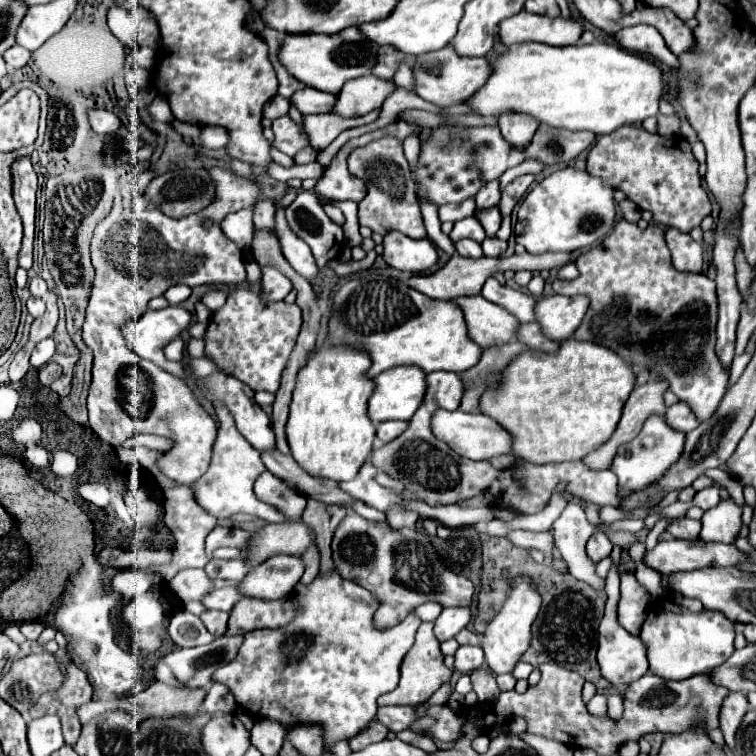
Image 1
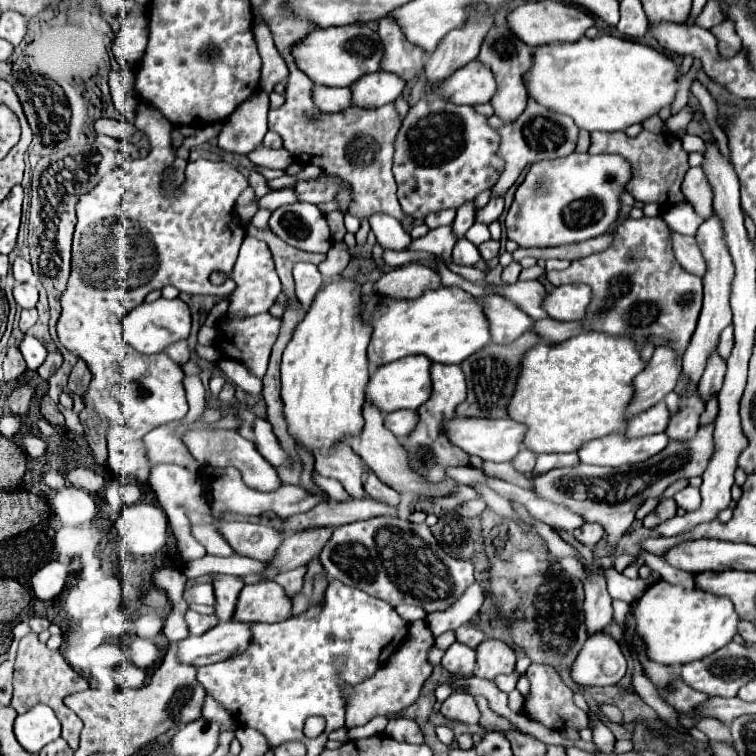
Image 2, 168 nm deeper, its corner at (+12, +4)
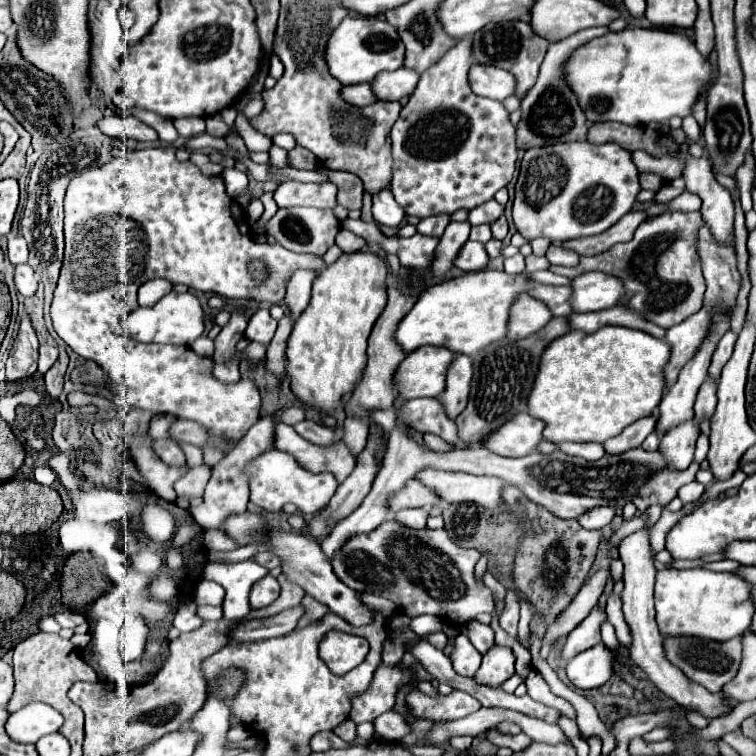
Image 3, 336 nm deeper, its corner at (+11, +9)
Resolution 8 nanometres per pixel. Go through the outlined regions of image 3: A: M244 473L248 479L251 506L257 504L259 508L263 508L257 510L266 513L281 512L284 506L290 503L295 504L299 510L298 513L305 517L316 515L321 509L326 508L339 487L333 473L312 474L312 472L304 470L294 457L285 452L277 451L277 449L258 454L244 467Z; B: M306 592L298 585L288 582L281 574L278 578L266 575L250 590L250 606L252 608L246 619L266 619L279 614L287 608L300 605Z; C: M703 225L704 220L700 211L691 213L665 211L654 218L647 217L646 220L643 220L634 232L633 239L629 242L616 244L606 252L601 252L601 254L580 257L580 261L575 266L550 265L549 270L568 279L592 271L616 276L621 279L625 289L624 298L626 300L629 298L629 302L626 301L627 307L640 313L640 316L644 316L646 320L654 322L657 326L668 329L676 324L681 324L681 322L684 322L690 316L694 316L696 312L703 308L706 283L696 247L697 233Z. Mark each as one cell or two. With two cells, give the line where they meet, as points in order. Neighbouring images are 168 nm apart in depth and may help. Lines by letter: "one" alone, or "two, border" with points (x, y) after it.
A: one
B: two, border (276, 578), (279, 584), (277, 597), (259, 610), (252, 609)
C: one

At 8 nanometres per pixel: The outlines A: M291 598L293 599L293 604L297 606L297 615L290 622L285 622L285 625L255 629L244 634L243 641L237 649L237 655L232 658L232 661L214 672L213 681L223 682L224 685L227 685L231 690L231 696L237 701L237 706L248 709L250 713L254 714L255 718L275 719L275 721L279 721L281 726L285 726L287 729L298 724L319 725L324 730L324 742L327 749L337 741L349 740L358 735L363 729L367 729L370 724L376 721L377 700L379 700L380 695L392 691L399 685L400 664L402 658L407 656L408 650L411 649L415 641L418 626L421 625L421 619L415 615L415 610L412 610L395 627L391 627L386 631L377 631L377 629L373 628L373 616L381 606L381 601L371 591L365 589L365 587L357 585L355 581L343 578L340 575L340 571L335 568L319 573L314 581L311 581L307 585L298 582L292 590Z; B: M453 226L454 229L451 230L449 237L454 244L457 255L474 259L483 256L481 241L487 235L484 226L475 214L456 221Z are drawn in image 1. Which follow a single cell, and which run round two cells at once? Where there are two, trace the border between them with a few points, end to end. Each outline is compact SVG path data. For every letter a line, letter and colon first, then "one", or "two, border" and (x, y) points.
A: one
B: two, border (453, 242), (459, 238), (467, 237), (480, 243)

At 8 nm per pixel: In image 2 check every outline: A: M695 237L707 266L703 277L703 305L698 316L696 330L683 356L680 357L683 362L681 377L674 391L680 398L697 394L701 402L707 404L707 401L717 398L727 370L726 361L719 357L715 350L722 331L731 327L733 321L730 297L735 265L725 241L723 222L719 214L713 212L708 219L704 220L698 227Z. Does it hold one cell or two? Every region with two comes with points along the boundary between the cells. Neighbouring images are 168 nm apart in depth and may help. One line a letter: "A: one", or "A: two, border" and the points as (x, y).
A: two, border (714, 352), (706, 361), (705, 369), (696, 388), (697, 393)

